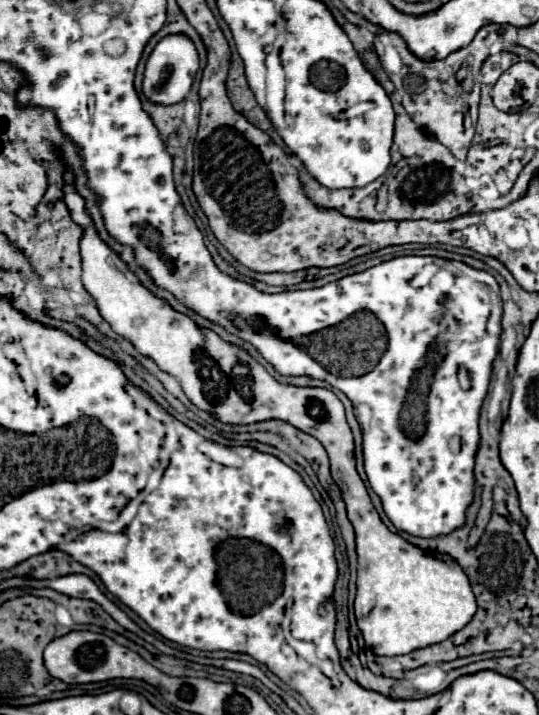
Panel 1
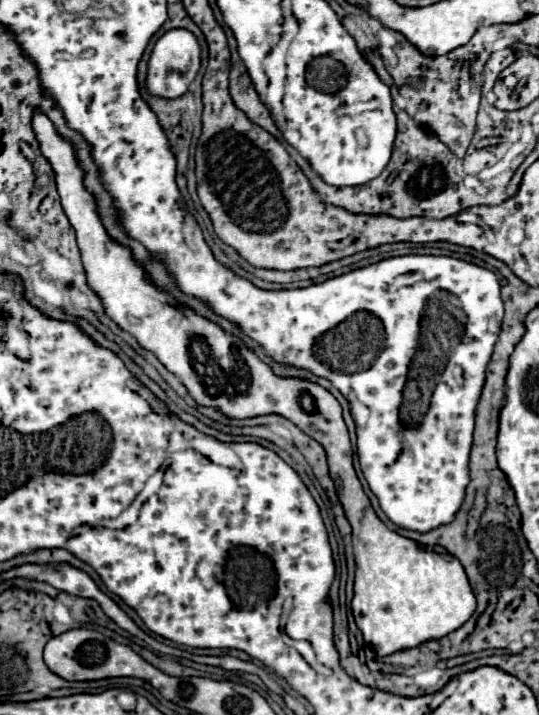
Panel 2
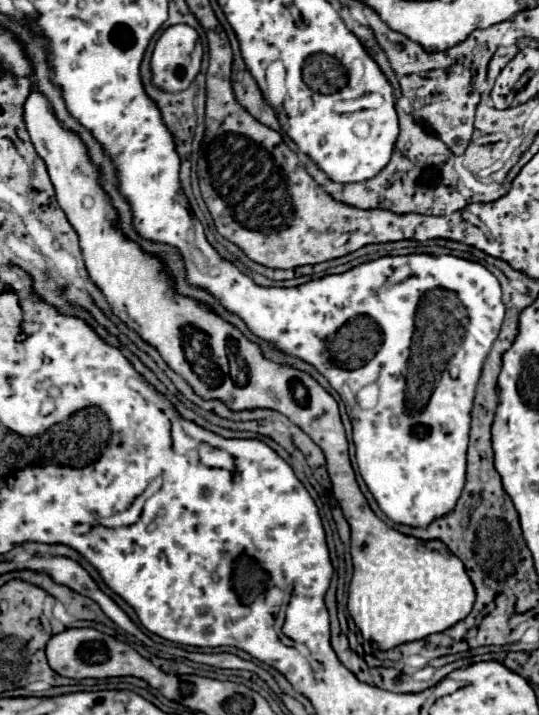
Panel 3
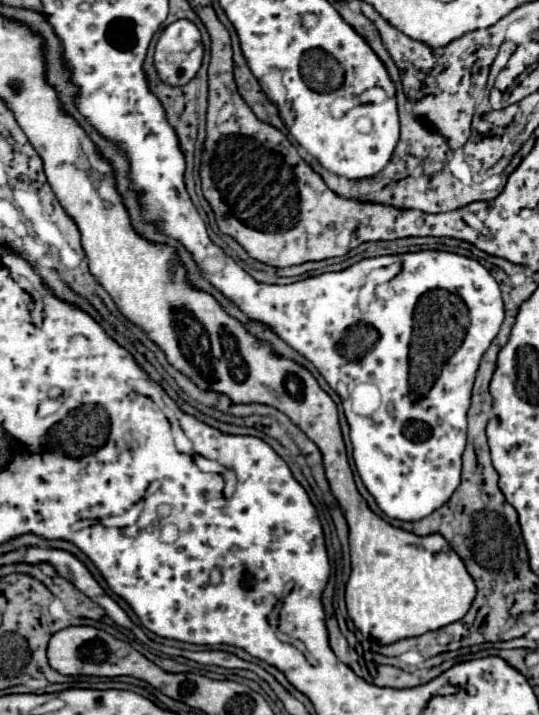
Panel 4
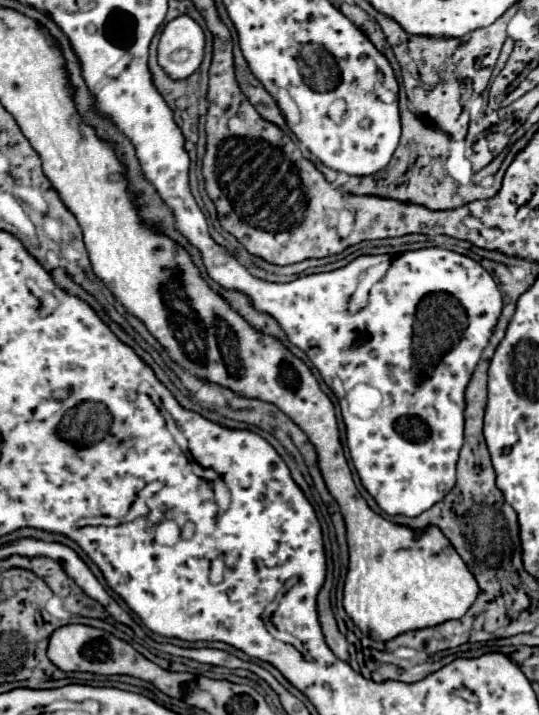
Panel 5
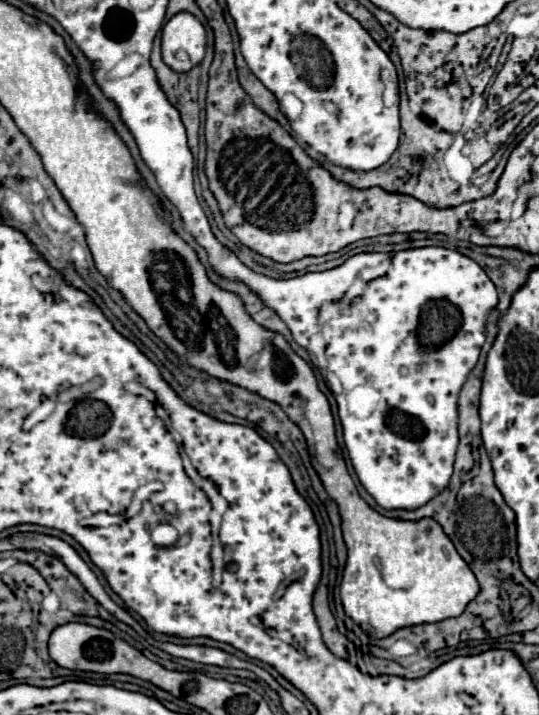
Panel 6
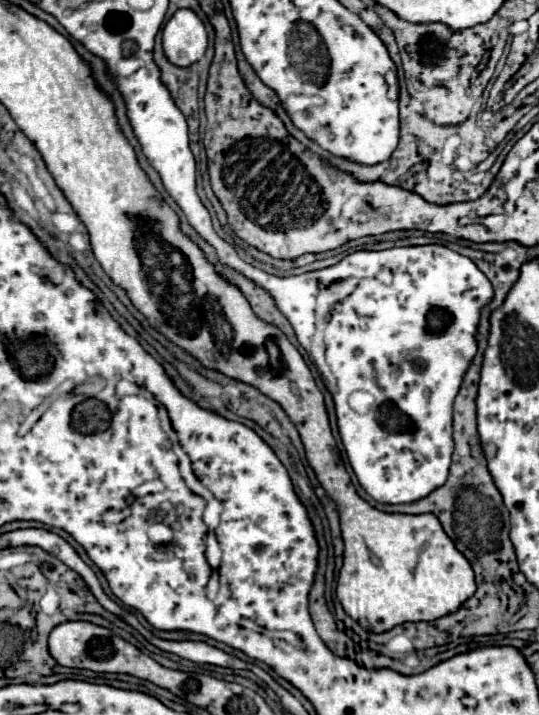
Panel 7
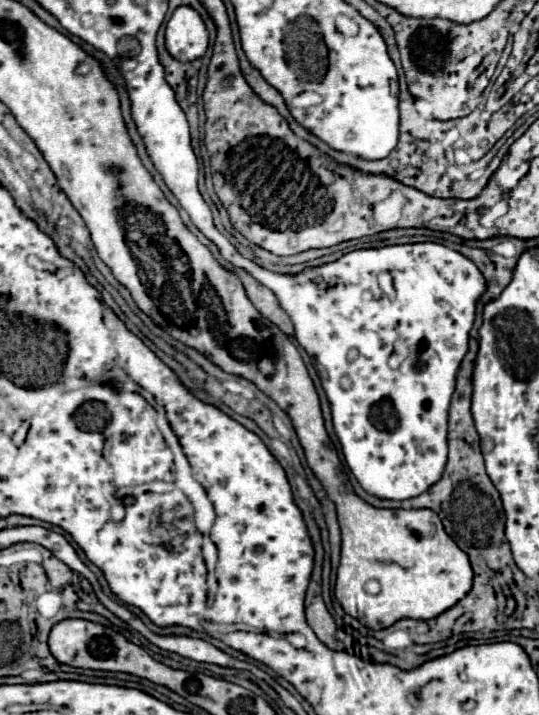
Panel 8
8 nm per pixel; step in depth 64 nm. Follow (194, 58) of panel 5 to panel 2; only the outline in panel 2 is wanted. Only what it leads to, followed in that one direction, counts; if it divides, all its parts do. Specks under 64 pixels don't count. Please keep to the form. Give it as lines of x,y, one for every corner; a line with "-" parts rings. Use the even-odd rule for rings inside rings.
176,28
176,30
168,30
154,46
152,56
148,60
148,76
146,76
146,88
152,96
160,96
160,98
180,98
182,94
186,94
188,86
192,84
192,80
196,78
200,70
200,46
196,42
196,36
192,36
192,32
184,32
184,28

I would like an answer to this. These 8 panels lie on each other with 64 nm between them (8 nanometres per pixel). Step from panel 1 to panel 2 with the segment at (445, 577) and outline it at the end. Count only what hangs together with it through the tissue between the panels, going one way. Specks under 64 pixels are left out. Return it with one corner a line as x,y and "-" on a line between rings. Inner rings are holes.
36,112
32,126
36,128
36,136
40,136
40,150
50,160
52,168
56,168
58,194
70,224
76,228
88,286
100,298
106,316
112,318
120,330
130,332
144,350
150,350
166,366
166,370
176,374
198,406
212,406
234,420
278,414
324,446
330,478
336,484
346,518
352,524
356,558
352,612
366,644
370,644
378,656
390,656
458,630
476,610
476,598
462,564
446,552
424,546
418,548
414,540
392,532
376,516
352,466
352,444
342,420
340,402
318,384
298,378
278,378
240,338
226,334
214,322
208,322
192,310
170,304
172,298
144,278
130,250
116,244
106,234
96,214
94,196
82,184
84,172
76,156
72,156
72,144
64,144
64,140
56,136
52,122
40,116
40,112

